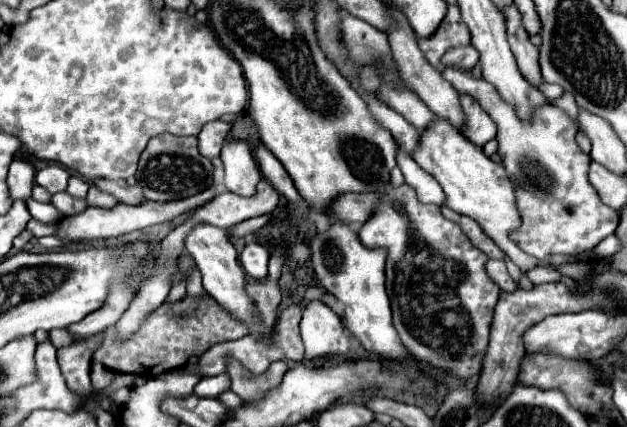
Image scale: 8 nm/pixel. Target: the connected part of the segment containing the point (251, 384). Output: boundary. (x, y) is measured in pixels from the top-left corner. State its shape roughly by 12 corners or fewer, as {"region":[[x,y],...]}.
{"region":[[228,359],[230,389],[254,401],[282,383],[288,363],[276,361],[262,375],[250,375]]}

